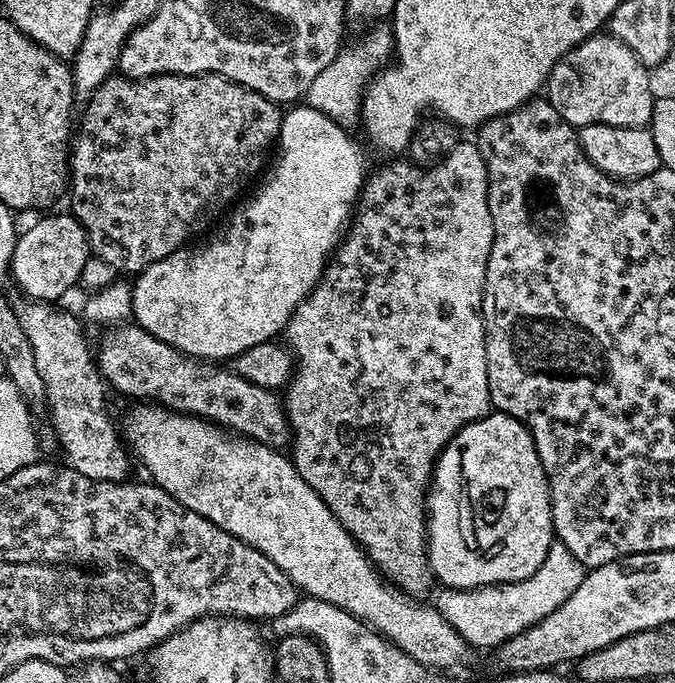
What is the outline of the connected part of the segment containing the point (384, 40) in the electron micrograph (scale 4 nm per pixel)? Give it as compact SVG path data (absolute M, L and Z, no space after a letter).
M377 23L365 32L368 33L349 52L348 49L340 51L334 58L334 62L330 62L330 66L326 66L326 70L322 70L322 74L318 74L318 78L314 78L314 82L310 82L308 87L307 107L326 114L342 128L351 129L352 123L355 120L357 123L361 119L362 97L369 80L394 56L392 30L387 23Z

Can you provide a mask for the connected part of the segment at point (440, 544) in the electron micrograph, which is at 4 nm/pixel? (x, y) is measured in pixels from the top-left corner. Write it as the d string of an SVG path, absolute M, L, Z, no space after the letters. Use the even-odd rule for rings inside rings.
M493 411L481 420L468 424L459 434L443 448L440 457L432 470L432 485L426 497L426 519L428 521L428 565L432 568L433 577L446 588L485 588L488 584L509 584L522 578L530 578L538 566L542 566L542 558L554 543L552 531L552 507L550 506L550 490L546 470L538 458L538 450L528 427L518 422L505 412Z

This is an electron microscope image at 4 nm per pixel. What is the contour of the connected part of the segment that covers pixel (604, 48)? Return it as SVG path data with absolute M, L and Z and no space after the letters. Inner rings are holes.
M597 34L590 40L582 41L579 48L571 48L564 55L563 63L568 64L568 77L565 78L564 84L568 88L562 89L557 96L554 96L554 100L557 105L566 109L563 113L564 121L577 130L582 126L590 126L591 124L630 126L631 128L642 128L651 125L653 96L650 92L649 69L645 68L638 57L629 55L627 57L628 69L624 72L624 60L618 53L612 52L611 46L616 52L623 53L625 51L622 41L613 40L611 35L608 34ZM583 52L584 80L580 77L579 64L580 54ZM596 56L600 56L601 80L596 77ZM583 84L585 90L588 91L584 96L584 100L588 104L580 104L579 94L572 89L580 88ZM600 84L608 91L602 93L601 96L596 93L600 88Z

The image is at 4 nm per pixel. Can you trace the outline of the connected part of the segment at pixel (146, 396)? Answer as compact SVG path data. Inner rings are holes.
M124 322L115 329L116 332L104 345L98 348L98 367L105 381L124 396L137 396L140 402L155 402L161 408L170 408L173 412L183 412L186 416L199 416L209 424L219 424L221 428L248 440L256 440L277 450L284 450L290 444L288 416L284 412L283 399L273 389L254 386L246 382L238 373L212 362L205 362L184 355L174 346L154 338L139 324Z

